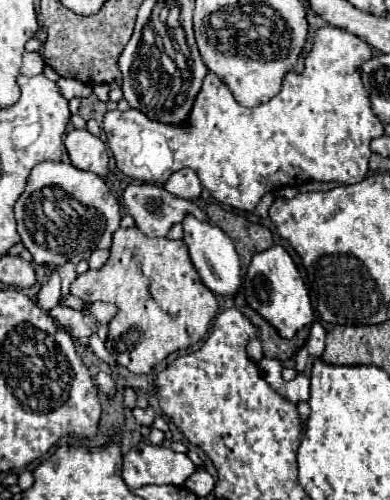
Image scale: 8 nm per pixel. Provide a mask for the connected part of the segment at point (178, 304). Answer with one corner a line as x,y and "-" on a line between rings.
136,226
118,228
108,262
98,270
80,274
70,294
84,302
114,302
118,314
108,324
106,348
114,360
134,374
150,372
170,352
200,342
218,312
216,296
202,284
184,240
148,238

